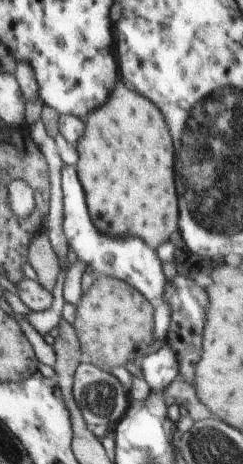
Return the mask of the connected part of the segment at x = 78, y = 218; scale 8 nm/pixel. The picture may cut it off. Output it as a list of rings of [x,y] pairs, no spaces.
[[[64,165],[62,168],[62,194],[64,195],[62,230],[66,235],[69,249],[74,251],[78,259],[86,262],[94,273],[98,272],[99,275],[126,282],[138,290],[138,293],[141,293],[151,304],[162,303],[167,279],[156,250],[133,235],[116,238],[96,229],[88,211],[85,193],[80,185],[75,166]]]

